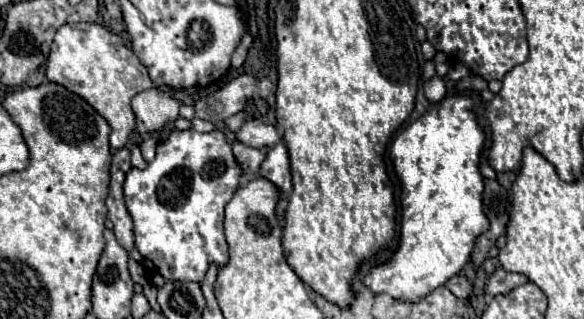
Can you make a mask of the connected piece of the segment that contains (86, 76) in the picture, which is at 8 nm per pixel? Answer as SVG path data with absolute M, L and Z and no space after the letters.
M76 22L58 28L48 56L46 78L82 96L102 118L106 118L112 128L112 152L124 148L134 130L134 112L130 108L130 100L138 92L152 86L146 68L134 56L134 52L124 46L122 36L112 34L106 26L96 22Z

